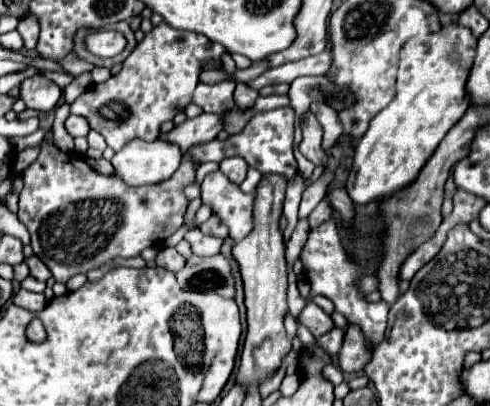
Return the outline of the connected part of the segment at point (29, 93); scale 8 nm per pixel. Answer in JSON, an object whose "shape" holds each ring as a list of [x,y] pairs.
{"shape":[[[33,75],[19,83],[19,97],[25,101],[29,109],[51,111],[57,107],[61,99],[61,89],[47,77]]]}

